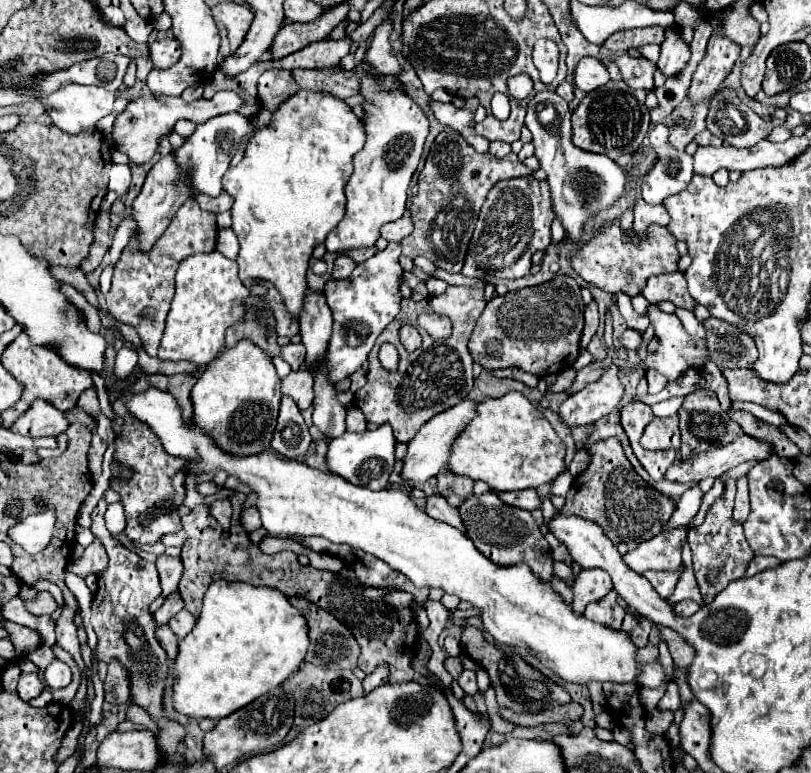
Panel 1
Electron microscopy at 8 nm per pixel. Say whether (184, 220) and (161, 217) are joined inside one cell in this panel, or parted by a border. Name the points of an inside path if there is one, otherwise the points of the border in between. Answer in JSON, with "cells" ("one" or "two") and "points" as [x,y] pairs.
{"cells":"two","points":[[136,248],[139,253],[152,251],[152,248],[156,246],[157,239],[161,238],[161,235],[171,224],[179,207],[191,197]]}

